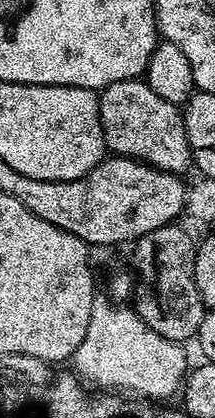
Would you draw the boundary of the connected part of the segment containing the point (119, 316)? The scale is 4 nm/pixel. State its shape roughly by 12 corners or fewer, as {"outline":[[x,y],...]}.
{"outline":[[99,294],[74,371],[161,402],[182,389],[184,345]]}

